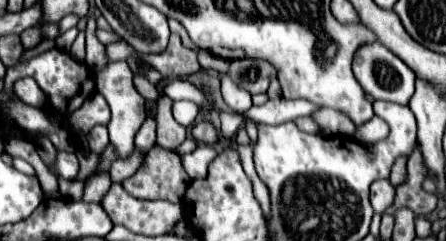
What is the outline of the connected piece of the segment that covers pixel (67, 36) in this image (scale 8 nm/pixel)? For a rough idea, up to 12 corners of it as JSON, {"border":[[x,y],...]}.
{"border":[[68,29],[56,39],[56,47],[70,51],[78,29]]}

